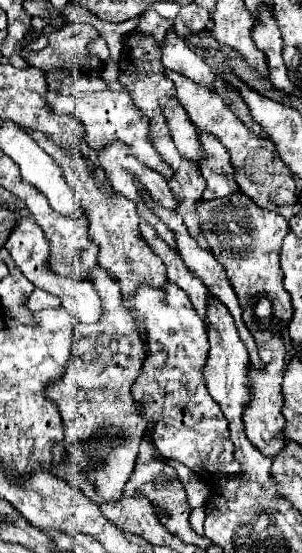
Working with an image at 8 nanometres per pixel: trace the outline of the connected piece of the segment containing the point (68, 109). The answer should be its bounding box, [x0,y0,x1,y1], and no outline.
[45,91,173,177]

